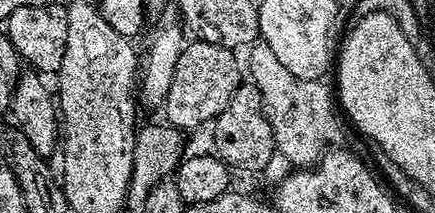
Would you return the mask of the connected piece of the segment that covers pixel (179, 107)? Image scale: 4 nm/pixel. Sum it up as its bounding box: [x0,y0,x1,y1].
[165,41,241,133]

